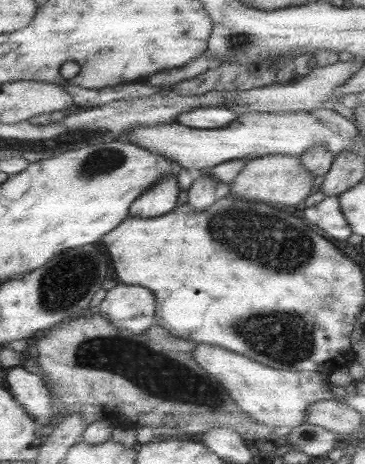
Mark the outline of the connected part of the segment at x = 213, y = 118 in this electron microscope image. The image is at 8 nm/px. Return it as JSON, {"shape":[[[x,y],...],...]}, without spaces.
{"shape":[[[194,108],[176,116],[175,122],[189,128],[218,129],[235,120],[236,115],[227,108]]]}

